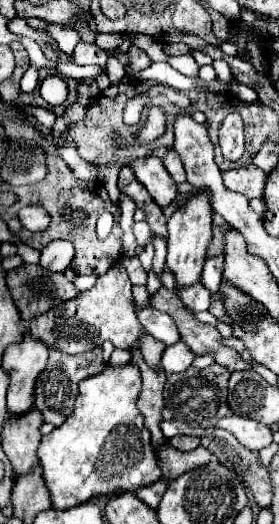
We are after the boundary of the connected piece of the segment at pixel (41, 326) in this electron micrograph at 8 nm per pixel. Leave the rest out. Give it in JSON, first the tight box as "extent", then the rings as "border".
{"extent":[29,263,143,355],"border":[[[115,263],[105,275],[97,279],[97,285],[81,297],[67,301],[61,309],[51,309],[49,313],[35,317],[29,323],[29,335],[47,347],[59,349],[69,355],[91,351],[101,347],[105,341],[111,341],[119,349],[131,349],[133,341],[143,333],[141,323],[137,321],[137,309],[131,297],[131,281],[121,263]]]}

